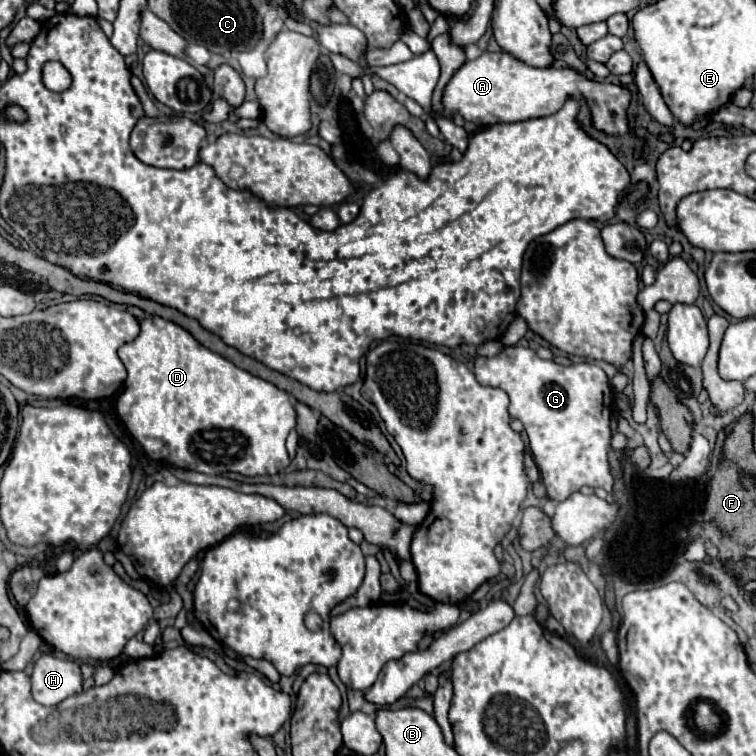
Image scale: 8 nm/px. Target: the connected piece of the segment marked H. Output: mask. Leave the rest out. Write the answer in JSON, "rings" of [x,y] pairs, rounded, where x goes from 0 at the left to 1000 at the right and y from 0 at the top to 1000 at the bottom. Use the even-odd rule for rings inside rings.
{"rings":[[[60,864],[41,890],[44,925],[60,935],[78,933],[89,922],[110,914],[107,882],[86,869]]]}

